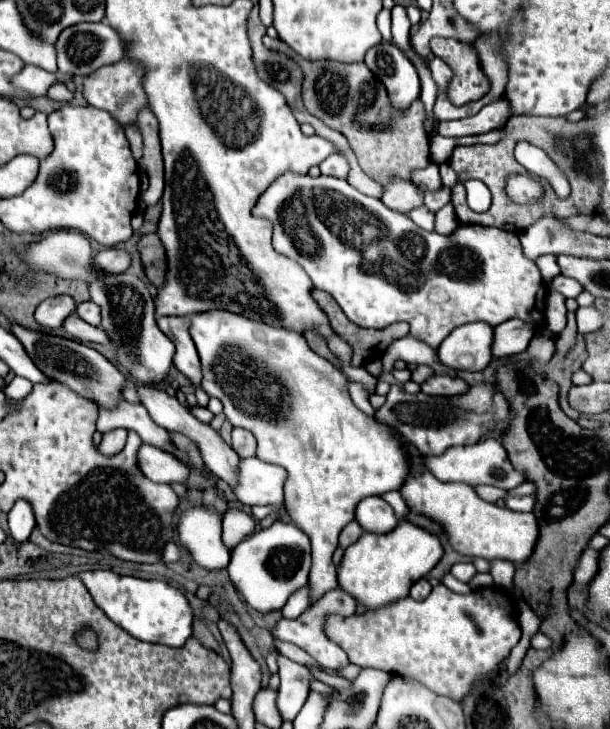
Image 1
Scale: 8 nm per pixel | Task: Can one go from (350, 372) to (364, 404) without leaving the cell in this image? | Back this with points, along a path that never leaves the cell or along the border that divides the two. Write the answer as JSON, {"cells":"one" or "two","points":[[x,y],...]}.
{"cells":"two","points":[[349,381],[361,383],[362,385],[364,385],[364,387],[366,387],[366,389],[368,389],[368,391],[370,391],[371,394]]}

